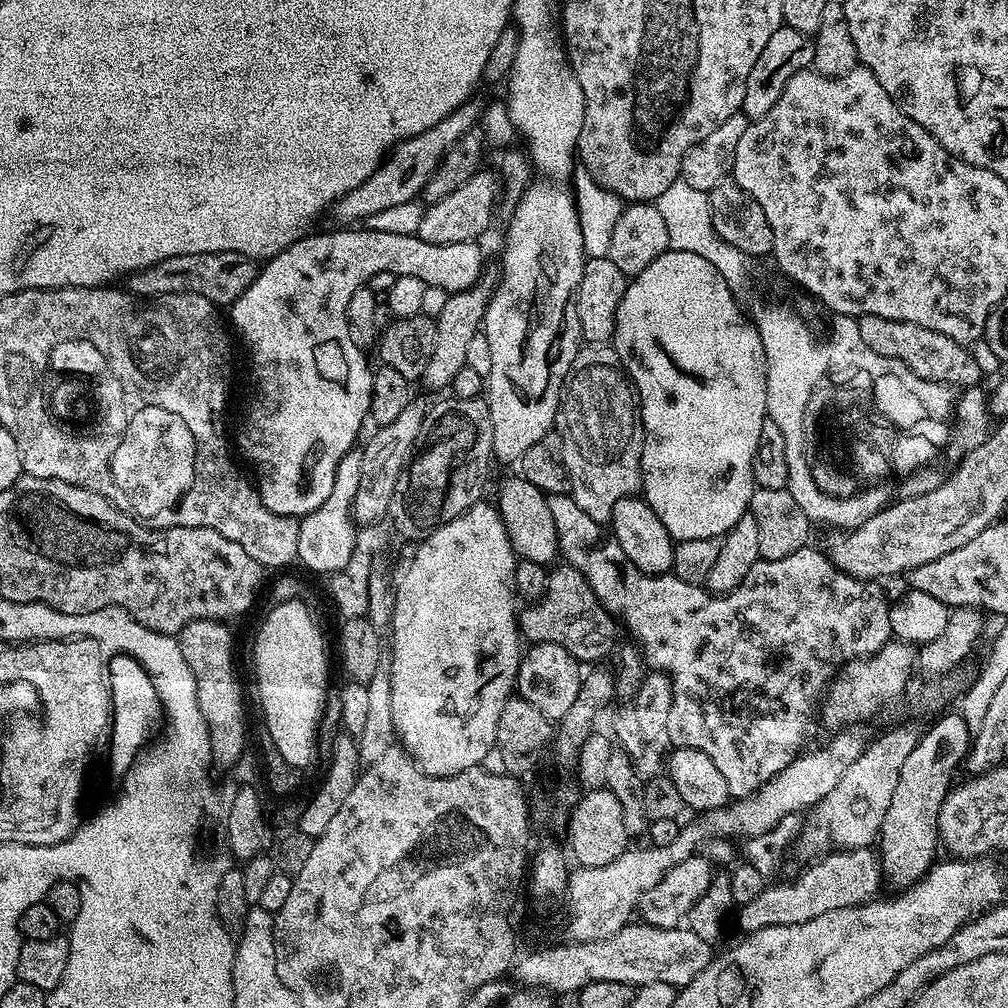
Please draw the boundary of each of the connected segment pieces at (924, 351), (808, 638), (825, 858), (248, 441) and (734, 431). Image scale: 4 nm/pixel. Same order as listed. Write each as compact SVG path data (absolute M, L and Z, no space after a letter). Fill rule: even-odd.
M881 316L859 317L858 332L862 336L862 342L876 355L904 362L922 379L932 383L949 384L956 390L981 383L982 373L971 351L965 345L954 342L954 338L946 338L946 334L926 330L926 326L918 326L914 322L891 320Z
M552 494L548 496L550 514L554 514L554 526L558 530L558 546L563 563L569 564L574 570L578 570L590 582L590 588L602 602L602 606L614 618L621 618L628 623L628 628L637 636L636 639L642 647L643 655L647 663L657 672L666 672L672 678L672 689L674 690L674 706L670 706L670 722L666 733L666 740L672 748L693 748L702 750L718 766L722 778L728 783L728 795L732 798L743 798L755 794L767 780L771 780L782 770L790 766L792 760L801 755L805 747L804 739L812 728L812 715L816 712L816 695L833 679L831 664L835 662L836 656L843 652L852 651L857 657L863 658L871 653L877 652L883 644L888 643L892 631L892 623L888 617L890 611L890 600L884 597L884 592L876 582L865 582L854 578L850 574L840 572L832 565L831 559L820 552L815 552L812 546L799 548L794 554L790 554L781 560L765 560L757 562L746 574L742 583L733 590L723 594L713 594L705 590L699 584L682 582L682 578L671 574L659 576L647 576L640 572L638 566L634 566L626 558L626 550L622 550L622 542L612 532L611 527L605 526L601 521L590 518L585 511L572 500L568 494Z
M871 847L833 850L819 858L797 880L789 884L765 887L754 902L739 905L741 933L757 932L770 926L790 926L810 922L818 914L830 914L830 910L854 908L875 897L882 881L880 857Z
M348 226L343 230L336 230L340 232L320 232L317 236L311 236L312 234L305 234L300 237L300 239L295 240L288 248L283 248L283 250L277 254L277 256L271 257L267 261L268 265L261 267L259 271L257 271L256 277L254 278L254 282L251 284L248 289L246 289L241 296L234 301L230 305L230 312L232 312L232 320L230 319L230 324L233 329L236 328L240 331L240 336L244 339L244 344L249 348L250 351L253 352L252 360L256 363L256 380L260 383L260 396L261 400L256 400L252 404L252 409L248 412L248 425L244 428L244 437L240 440L240 452L245 456L246 459L249 460L250 463L256 467L256 472L260 475L260 480L258 479L258 491L260 493L260 497L262 498L262 502L267 506L267 508L273 512L274 514L278 514L279 516L291 516L293 518L303 518L306 515L311 514L312 511L318 510L320 506L322 506L323 502L330 496L330 492L334 487L334 480L336 474L336 468L339 466L340 461L343 456L346 455L347 452L351 452L353 449L357 447L358 442L356 439L360 436L360 427L363 426L364 420L369 419L370 413L372 411L372 373L373 369L371 367L368 368L368 360L364 357L365 349L361 347L361 345L357 344L355 335L352 331L352 328L348 325L348 307L350 306L350 298L354 298L354 294L358 291L358 289L365 287L370 278L374 278L374 274L382 274L383 272L389 272L390 274L394 274L396 277L398 276L413 276L414 278L418 278L419 280L423 280L425 284L430 287L441 287L442 290L448 292L449 294L454 292L461 292L462 290L470 290L478 281L480 281L480 277L485 275L486 268L484 268L484 252L479 247L481 246L479 243L473 242L471 240L467 240L466 242L450 242L449 244L431 244L430 242L426 242L425 240L421 240L419 236L415 234L409 234L407 236L404 232L383 232L380 228L368 228L372 226Z
M663 252L646 270L631 277L628 289L624 292L622 302L618 306L616 319L616 335L614 347L620 363L624 365L627 379L630 381L635 395L638 397L640 420L644 423L644 453L642 454L643 499L658 514L662 526L671 534L673 541L690 540L692 538L723 537L749 511L754 491L752 463L758 450L758 438L762 434L762 422L768 415L768 395L766 394L766 378L768 377L768 359L764 357L762 338L758 334L755 323L740 313L736 305L733 285L706 258L698 258L698 254L689 252Z

